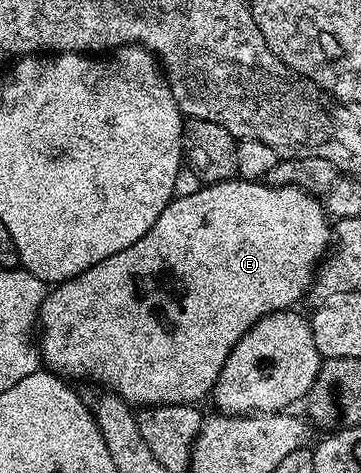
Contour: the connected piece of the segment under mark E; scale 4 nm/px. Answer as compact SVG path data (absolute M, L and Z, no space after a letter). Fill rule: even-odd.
M242 179L217 181L204 184L196 193L190 193L184 197L176 196L165 207L165 211L157 215L157 223L153 223L153 227L149 227L149 231L145 231L145 235L141 235L137 243L125 247L125 251L117 251L117 255L109 255L109 259L101 259L101 263L89 267L73 279L58 282L48 292L47 298L43 300L43 305L39 309L37 325L41 333L43 329L43 338L38 338L37 344L42 364L50 372L64 379L70 379L72 382L96 381L97 384L103 385L99 387L116 393L122 401L126 401L132 407L195 405L202 397L210 398L217 379L221 375L221 367L225 367L225 361L229 359L235 344L266 313L279 313L282 309L298 306L298 301L308 296L313 274L333 241L329 214L324 202L316 194L306 193L296 185L271 183L267 186L263 184L267 183L262 180L244 181Z

